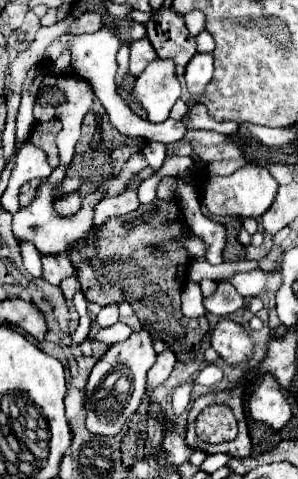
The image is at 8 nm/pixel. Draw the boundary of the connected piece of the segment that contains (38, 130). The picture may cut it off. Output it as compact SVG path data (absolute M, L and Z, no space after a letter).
M53 118L49 122L37 122L31 136L29 136L29 142L35 144L37 148L41 148L47 154L49 164L53 168L59 166L59 150L57 150L57 144L55 144L59 130L61 130L61 122L57 118Z

